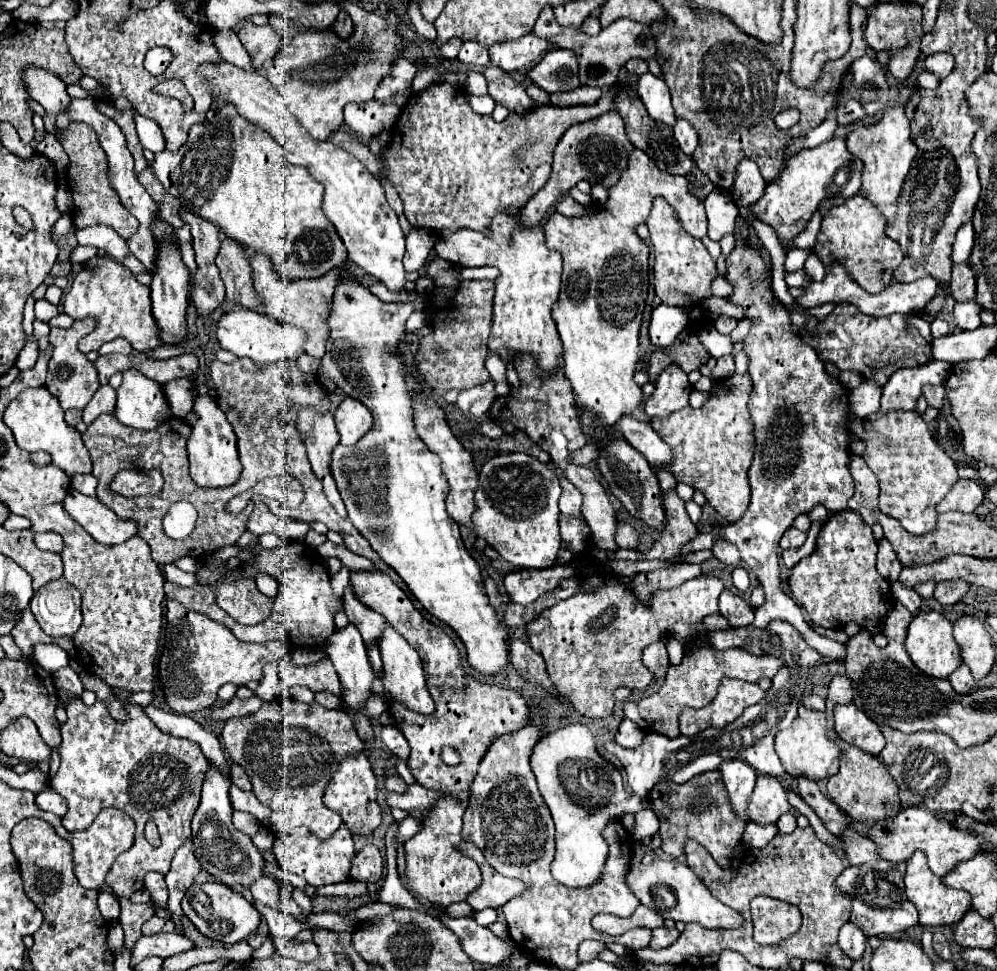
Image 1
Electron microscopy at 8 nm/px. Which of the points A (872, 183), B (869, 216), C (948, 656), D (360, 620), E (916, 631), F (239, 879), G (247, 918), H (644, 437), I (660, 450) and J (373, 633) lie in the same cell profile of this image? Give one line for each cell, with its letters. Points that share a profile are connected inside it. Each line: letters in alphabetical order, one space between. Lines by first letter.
A
B
C E
D J
F
G
H I

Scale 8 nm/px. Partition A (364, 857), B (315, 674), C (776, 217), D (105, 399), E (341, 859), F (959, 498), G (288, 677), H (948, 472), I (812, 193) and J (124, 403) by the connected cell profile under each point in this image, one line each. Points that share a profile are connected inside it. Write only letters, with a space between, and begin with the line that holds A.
A
B G
C I
D
E
F
H
J

